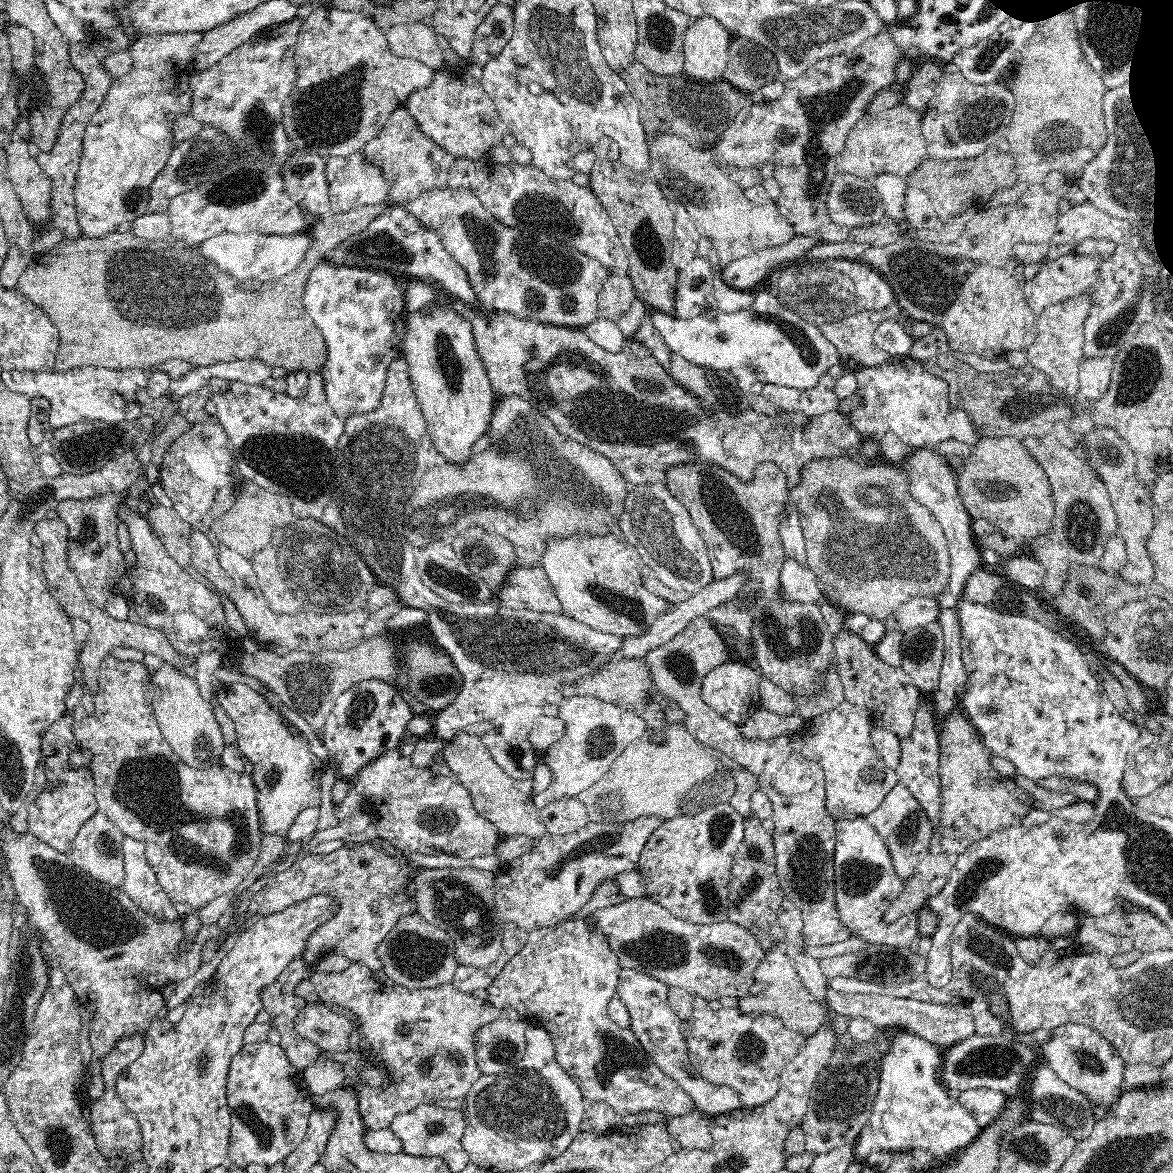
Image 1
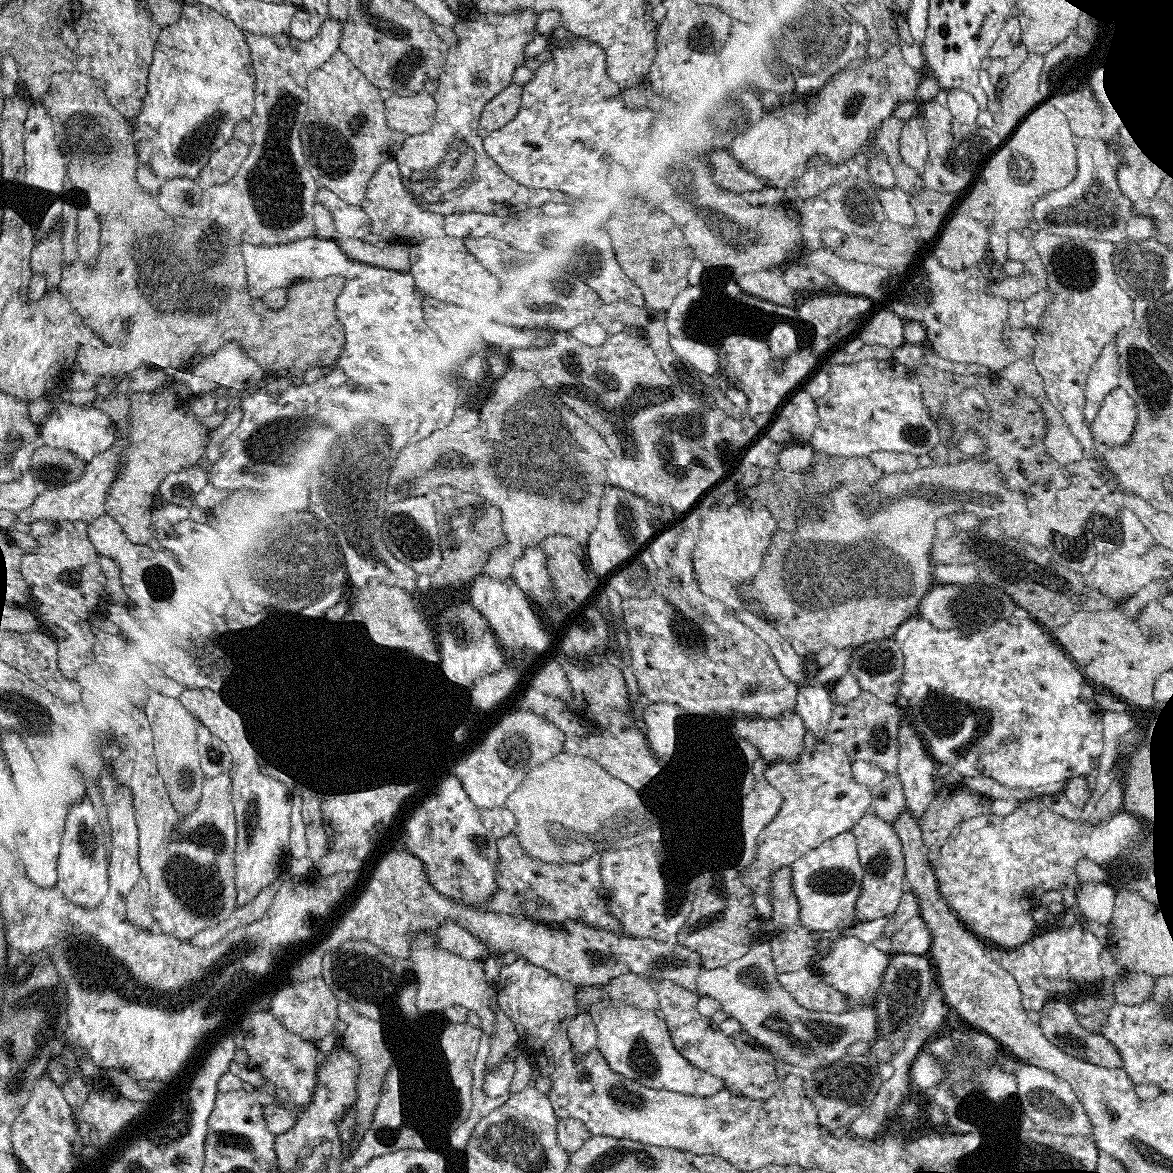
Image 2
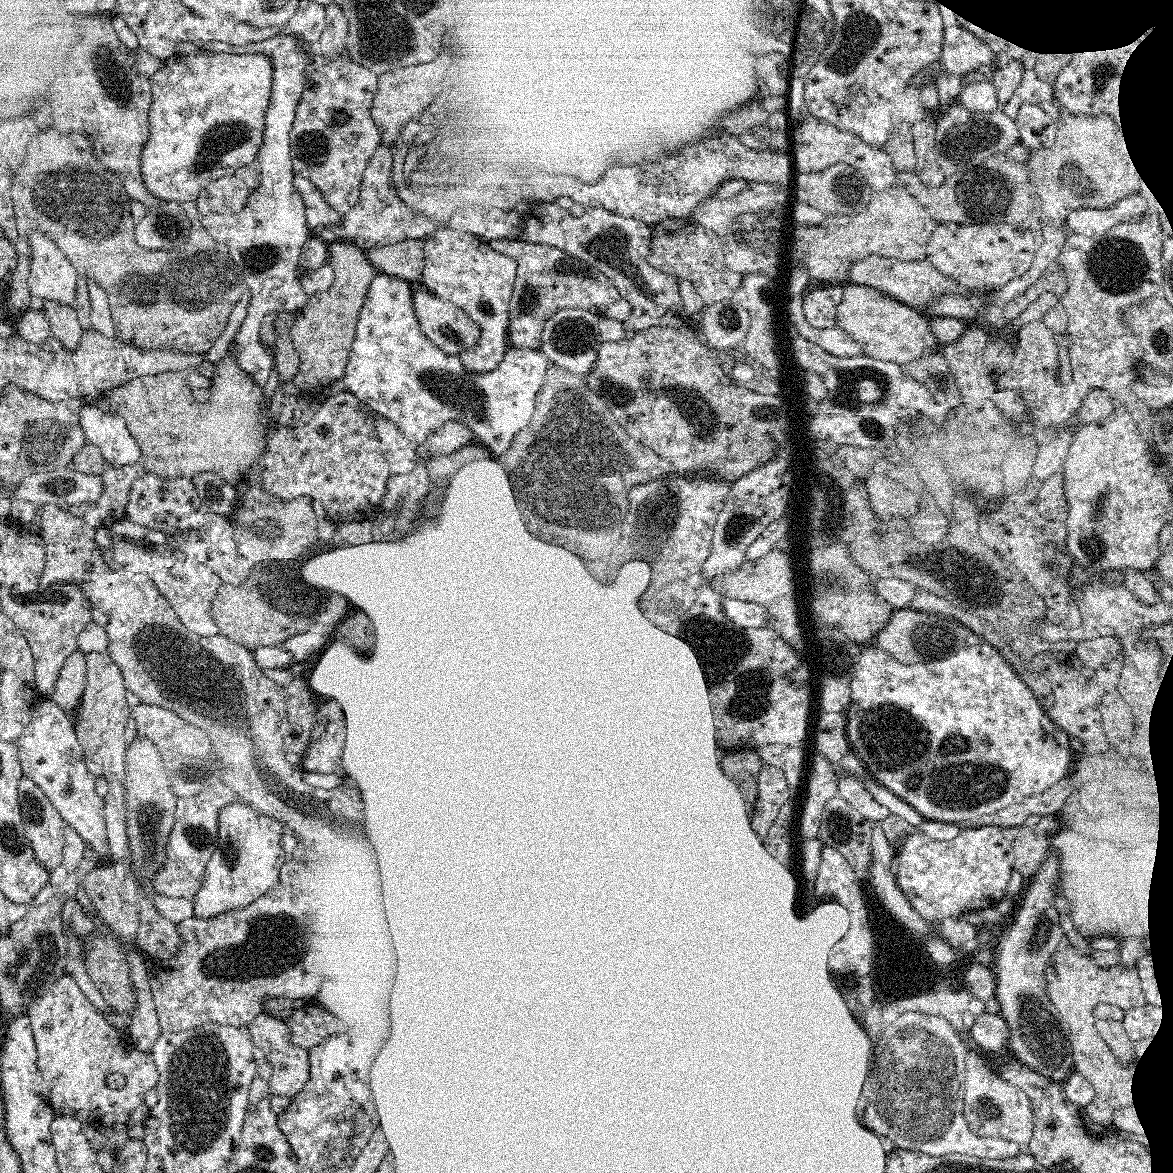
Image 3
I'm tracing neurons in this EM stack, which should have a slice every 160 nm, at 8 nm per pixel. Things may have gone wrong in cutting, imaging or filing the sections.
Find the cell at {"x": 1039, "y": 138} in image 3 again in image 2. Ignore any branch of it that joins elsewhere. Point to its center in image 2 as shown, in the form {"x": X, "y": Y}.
{"x": 965, "y": 13}

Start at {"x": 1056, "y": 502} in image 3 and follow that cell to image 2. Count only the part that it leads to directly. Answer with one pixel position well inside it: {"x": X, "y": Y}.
{"x": 1166, "y": 447}

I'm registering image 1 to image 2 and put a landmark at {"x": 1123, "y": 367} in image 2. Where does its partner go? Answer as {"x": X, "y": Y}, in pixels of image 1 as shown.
{"x": 1112, "y": 349}

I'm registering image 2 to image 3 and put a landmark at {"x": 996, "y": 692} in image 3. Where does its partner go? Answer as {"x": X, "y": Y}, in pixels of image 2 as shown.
{"x": 1029, "y": 671}

